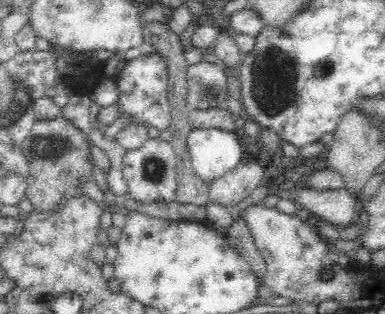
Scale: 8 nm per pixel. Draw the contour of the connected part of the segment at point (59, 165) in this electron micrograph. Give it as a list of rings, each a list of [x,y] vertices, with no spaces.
[[[61,114],[50,120],[38,121],[32,125],[30,135],[20,146],[21,154],[27,162],[25,181],[27,184],[25,198],[35,210],[48,214],[58,214],[74,198],[88,197],[84,184],[95,182],[94,144],[84,134],[84,130],[72,124]]]

